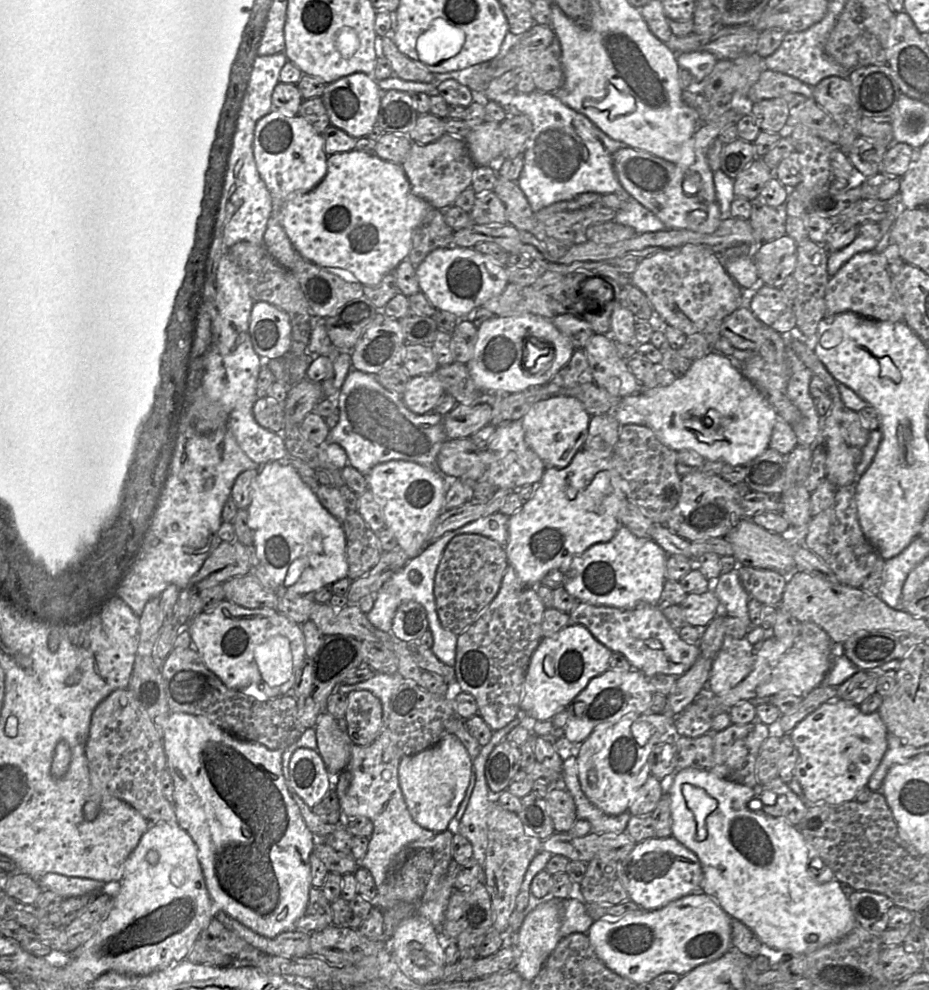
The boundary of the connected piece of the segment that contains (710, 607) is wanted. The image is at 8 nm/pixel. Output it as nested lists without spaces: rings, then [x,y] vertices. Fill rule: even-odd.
[[[713,589],[704,593],[689,593],[680,604],[687,625],[704,629],[720,611],[720,601]]]

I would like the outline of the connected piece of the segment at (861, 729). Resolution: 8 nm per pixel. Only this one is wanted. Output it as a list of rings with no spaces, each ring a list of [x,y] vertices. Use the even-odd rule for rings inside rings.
[[[840,699],[823,703],[800,721],[789,733],[789,737],[798,752],[794,778],[803,790],[807,808],[808,804],[839,805],[854,800],[879,766],[887,750],[888,735],[878,711],[863,714],[859,706]]]

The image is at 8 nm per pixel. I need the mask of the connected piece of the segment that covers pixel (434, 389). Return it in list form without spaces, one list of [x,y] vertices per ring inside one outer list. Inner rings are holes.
[[[432,373],[410,378],[401,398],[410,411],[421,415],[433,412],[445,393],[441,380]]]

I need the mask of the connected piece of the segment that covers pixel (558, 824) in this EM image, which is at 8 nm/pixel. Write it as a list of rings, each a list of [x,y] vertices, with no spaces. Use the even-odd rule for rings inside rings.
[[[556,787],[550,790],[545,800],[549,806],[555,832],[569,832],[578,819],[572,796],[564,787]]]

